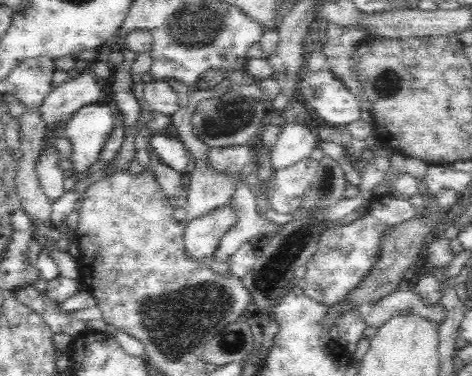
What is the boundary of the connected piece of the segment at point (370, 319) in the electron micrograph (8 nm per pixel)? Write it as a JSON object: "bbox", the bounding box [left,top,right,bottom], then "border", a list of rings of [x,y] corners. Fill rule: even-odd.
{"bbox":[363,284,446,329],"border":[[[406,284],[390,296],[373,304],[370,312],[363,315],[363,320],[367,327],[379,329],[385,322],[401,315],[419,316],[433,323],[443,323],[446,313],[442,305],[428,308],[413,291],[411,285]]]}

